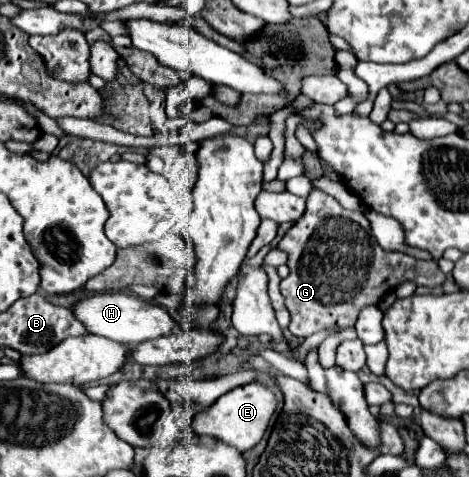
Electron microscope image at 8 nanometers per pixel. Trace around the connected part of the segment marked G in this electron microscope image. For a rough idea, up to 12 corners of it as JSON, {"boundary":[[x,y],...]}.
{"boundary":[[313,188],[279,242],[289,332],[351,328],[435,260],[385,252],[363,212]]}

